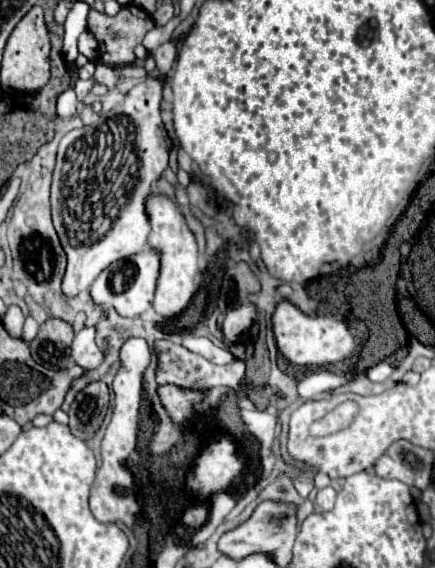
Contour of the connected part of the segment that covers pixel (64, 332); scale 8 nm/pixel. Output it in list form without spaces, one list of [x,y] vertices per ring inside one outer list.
[[[48,318],[36,338],[30,342],[32,358],[48,368],[64,368],[70,362],[70,344],[74,338],[72,324],[60,318]]]

